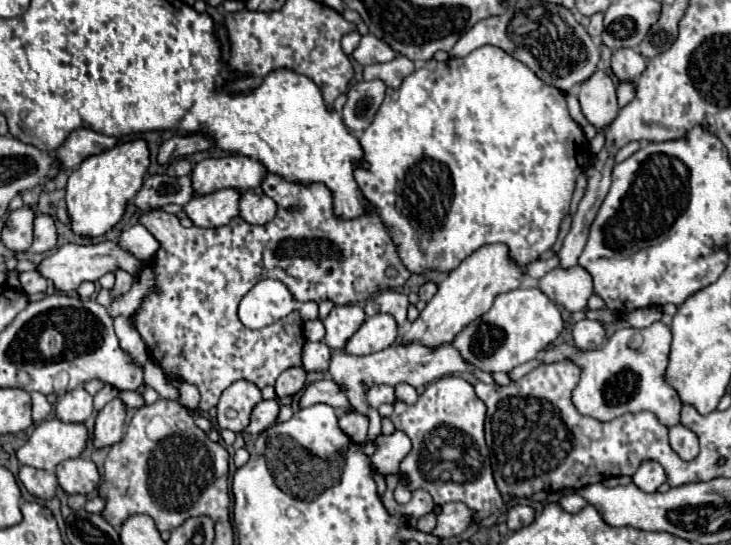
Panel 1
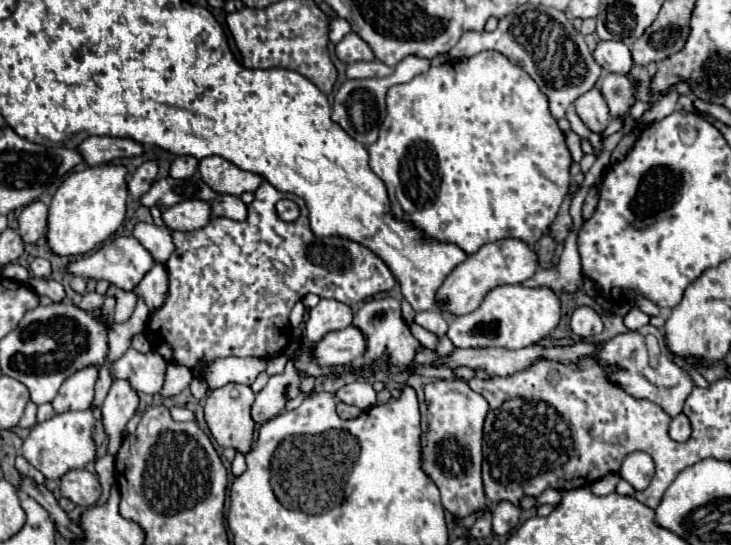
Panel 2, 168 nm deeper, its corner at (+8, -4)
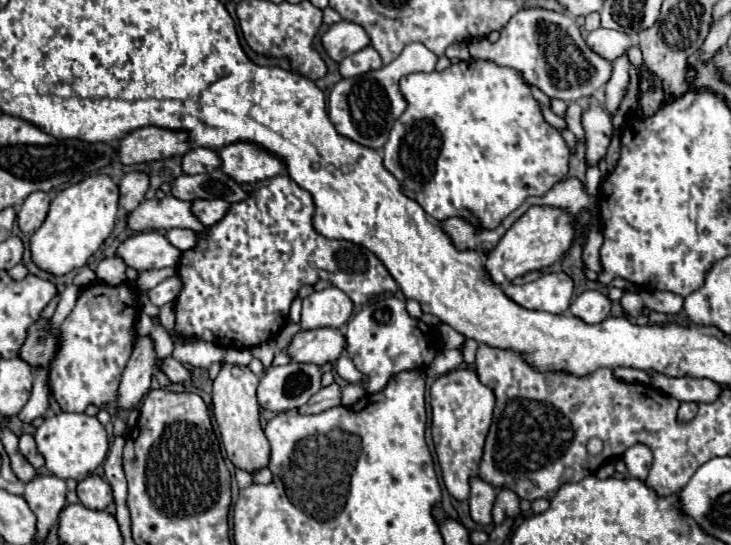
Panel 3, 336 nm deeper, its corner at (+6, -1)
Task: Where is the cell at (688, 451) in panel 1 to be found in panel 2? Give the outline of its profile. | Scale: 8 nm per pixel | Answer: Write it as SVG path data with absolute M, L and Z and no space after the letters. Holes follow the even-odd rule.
M679 413L669 425L669 437L675 441L687 441L691 435L691 423L685 413Z

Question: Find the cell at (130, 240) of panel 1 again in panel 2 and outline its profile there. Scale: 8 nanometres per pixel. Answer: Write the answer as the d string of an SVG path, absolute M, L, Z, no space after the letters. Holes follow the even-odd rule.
M139 223L139 225L135 225L133 237L139 239L139 243L141 243L159 263L167 263L169 255L175 251L175 243L173 243L171 231L169 231L167 227L157 227L157 225Z

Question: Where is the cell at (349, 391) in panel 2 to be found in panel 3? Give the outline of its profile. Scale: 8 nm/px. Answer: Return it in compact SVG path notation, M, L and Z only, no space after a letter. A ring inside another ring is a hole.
M331 384L323 390L319 390L315 396L311 396L311 400L307 404L303 404L299 408L299 412L303 414L317 414L317 412L323 412L323 410L329 410L333 406L339 406L341 404L341 388L339 384Z

